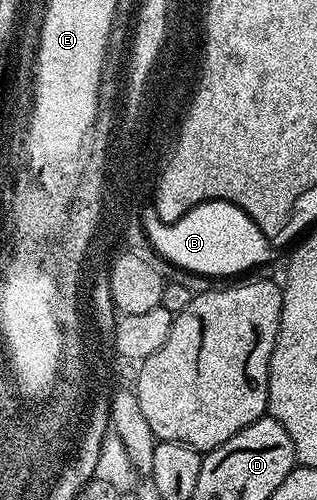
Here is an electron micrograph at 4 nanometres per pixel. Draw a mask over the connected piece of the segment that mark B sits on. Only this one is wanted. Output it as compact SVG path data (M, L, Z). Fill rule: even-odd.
M209 200L172 222L161 220L157 212L149 210L144 213L143 225L145 235L158 255L170 264L212 278L233 276L256 264L265 264L275 250L270 237L255 226L251 217L225 200Z

